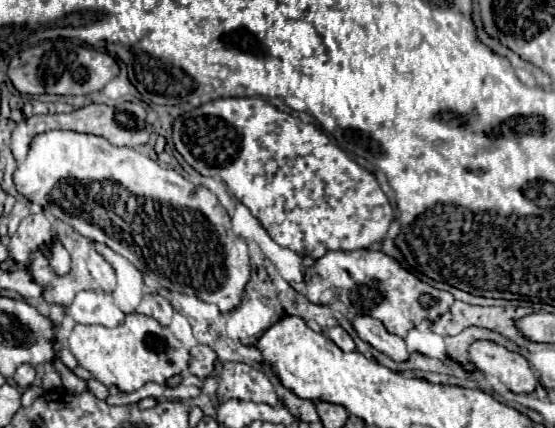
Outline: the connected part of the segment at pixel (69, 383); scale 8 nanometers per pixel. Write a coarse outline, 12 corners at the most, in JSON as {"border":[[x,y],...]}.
{"border":[[59,361],[53,367],[61,373],[63,387],[69,393],[83,393],[85,381]]}

